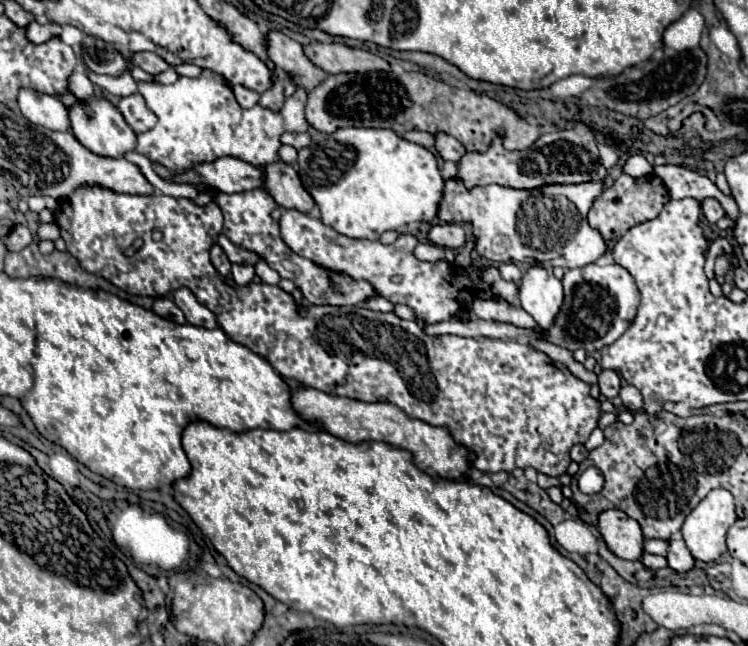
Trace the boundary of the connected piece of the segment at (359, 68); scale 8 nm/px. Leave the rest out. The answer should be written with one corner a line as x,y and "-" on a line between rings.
312,42
304,48
304,54
324,72
342,74
342,72
372,72
372,70
390,70
390,64
366,50
348,48
344,44
318,44

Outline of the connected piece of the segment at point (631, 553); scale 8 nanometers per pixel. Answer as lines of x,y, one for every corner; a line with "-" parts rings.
606,510
600,514
598,528
616,556
624,560
640,560
644,556
644,534
634,518
620,510

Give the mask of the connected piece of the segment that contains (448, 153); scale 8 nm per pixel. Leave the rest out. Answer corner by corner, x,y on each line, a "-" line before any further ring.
444,132
436,134
436,150
440,152
440,156
444,160
452,160
452,162
462,160
462,156
466,154
466,148
456,138
452,138
452,136
444,134

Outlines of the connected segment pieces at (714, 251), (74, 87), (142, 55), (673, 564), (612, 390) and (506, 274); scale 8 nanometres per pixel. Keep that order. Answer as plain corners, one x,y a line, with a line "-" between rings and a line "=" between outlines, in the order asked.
724,236
716,238
716,240
714,240
714,242
712,242
712,244
709,245
704,266
705,274
709,280
715,278
714,265
716,256
724,254
724,250
730,250
730,252
732,252
732,246
730,246
730,242
728,242
728,240
724,238
=
76,70
72,76
70,76
70,92
82,100
82,102
88,102
92,98
96,98
94,94
94,84
88,80
88,76
84,74
84,70
=
136,52
136,54
132,54
130,56
130,62
134,64
134,66
140,66
144,72
148,72
148,74
158,74
158,72
164,72
164,70
168,70
170,66
158,56
158,54
154,54
154,52
=
670,540
670,548
668,548
668,566
672,570
676,570
678,574
686,574
688,570
694,568
694,558
688,552
684,540
=
602,370
598,374
598,386
600,386
600,392
606,396
606,398
616,398
618,392
620,392
620,386
622,386
622,380
620,380
620,374
614,372
614,370
=
512,262
500,264
500,266
498,266
498,270
500,270
502,278
504,278
504,280
508,280
508,282
514,282
514,284
518,284
518,282
522,280
522,270
520,270
516,264
512,264

